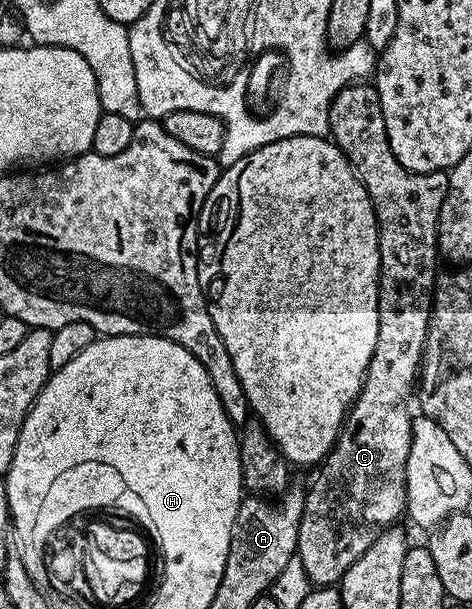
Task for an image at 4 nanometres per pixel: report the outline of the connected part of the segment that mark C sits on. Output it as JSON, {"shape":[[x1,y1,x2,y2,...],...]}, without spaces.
{"shape":[[361,80,352,83,352,85,346,88,342,88,338,92,338,96,334,96,334,100,330,104,328,128,331,141,336,143,336,147,343,152,346,161,352,165,352,170,356,174,357,180,366,188,376,213,376,231,380,233,380,287,378,288,378,340,374,344,374,356,370,356,368,374,364,377,364,383,354,400,354,404,348,409,348,416,344,419,344,425,340,427,340,437,336,439,335,444,332,446,332,451,324,457,324,461,319,463,318,469,315,471,317,474,313,476,312,483,306,486,304,490,304,507,302,508,302,516,298,524,296,552,302,562,302,567,305,569,305,575,313,587,336,586,339,583,340,577,350,568,350,564,354,564,354,560,358,560,358,556,362,556,362,552,366,552,366,548,370,548,370,544,374,544,374,540,378,540,381,532,397,525,401,521,400,517,402,519,405,517,408,505,406,460,410,456,412,419,414,417,414,411,408,407,408,401,411,398,413,401,414,387,418,382,418,373,424,356,424,346,428,343,428,324,432,321,432,299,434,297,434,287,438,281,438,269,436,270,436,258,438,259,438,247,436,245,438,216,442,208,442,200,446,200,446,192,448,191,448,175,445,171,439,170,429,174,419,174,418,172,410,172,406,168,402,168,402,164,398,164,398,160,390,148,390,140,386,136,386,120,382,116,382,104,378,100,378,92,375,85]]}

